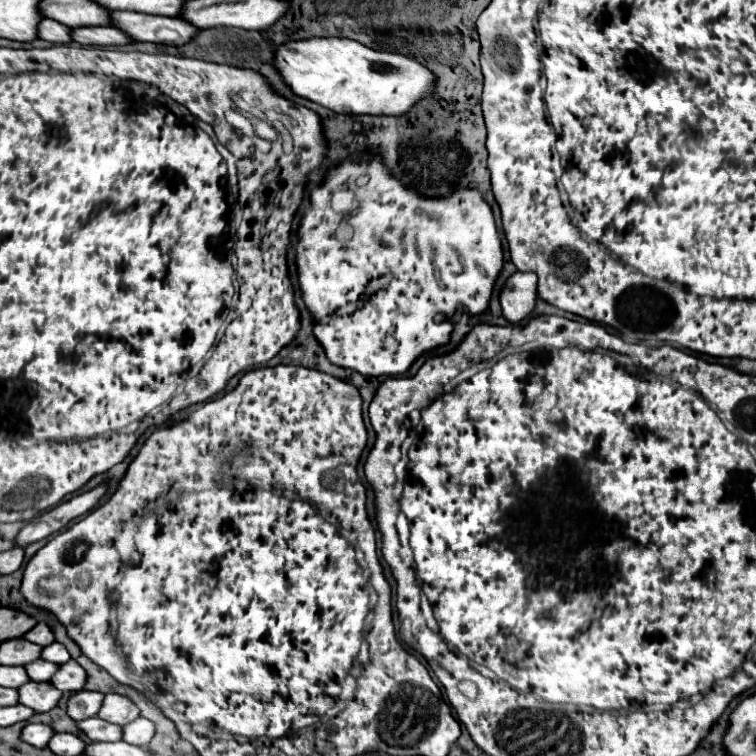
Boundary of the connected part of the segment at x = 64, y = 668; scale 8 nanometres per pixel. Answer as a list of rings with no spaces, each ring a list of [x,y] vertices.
[[[68,660],[66,664],[60,666],[60,672],[56,672],[56,676],[52,676],[50,682],[62,692],[80,692],[86,680],[88,680],[86,670],[76,660]]]

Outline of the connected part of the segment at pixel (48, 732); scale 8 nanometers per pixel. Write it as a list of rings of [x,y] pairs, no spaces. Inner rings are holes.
[[[26,724],[24,730],[22,730],[22,740],[36,746],[36,748],[46,748],[48,740],[54,734],[56,732],[48,724]]]

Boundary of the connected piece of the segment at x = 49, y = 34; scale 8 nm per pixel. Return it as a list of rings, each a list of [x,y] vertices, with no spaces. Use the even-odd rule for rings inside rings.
[[[44,18],[44,24],[40,24],[40,38],[54,44],[72,44],[72,28],[58,20]]]

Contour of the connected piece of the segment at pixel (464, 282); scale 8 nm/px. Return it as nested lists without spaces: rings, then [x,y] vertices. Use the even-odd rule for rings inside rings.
[[[373,158],[366,166],[350,164],[348,160],[338,168],[330,170],[324,184],[310,194],[310,208],[302,218],[300,238],[296,244],[296,262],[300,274],[302,296],[318,320],[314,326],[314,336],[324,346],[326,356],[332,364],[356,370],[364,376],[398,376],[404,374],[410,364],[426,350],[442,346],[450,340],[452,324],[450,316],[458,306],[466,306],[470,314],[480,314],[488,308],[490,292],[494,280],[502,270],[502,246],[496,230],[492,208],[484,202],[478,190],[460,190],[444,200],[426,200],[406,190],[384,164],[382,158]],[[358,168],[368,168],[368,184],[358,190],[360,208],[354,216],[354,234],[348,242],[336,238],[336,212],[332,210],[332,192],[336,192],[336,182],[344,184],[348,180],[358,180]],[[392,272],[392,282],[372,294],[366,306],[354,310],[352,314],[338,314],[350,302],[356,302],[366,284],[372,278]]]

